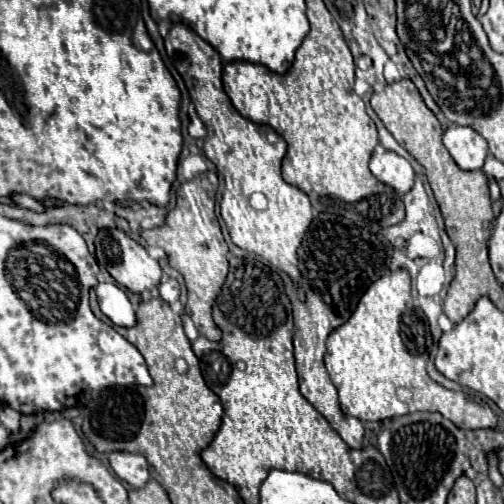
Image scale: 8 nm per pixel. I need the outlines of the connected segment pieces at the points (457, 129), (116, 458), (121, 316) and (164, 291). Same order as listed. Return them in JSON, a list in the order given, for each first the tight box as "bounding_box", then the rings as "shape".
[{"bounding_box":[444,124,488,170],"shape":[[[450,124],[444,132],[444,146],[454,162],[464,170],[478,170],[488,156],[488,142],[470,126]]]},{"bounding_box":[108,452,150,488],"shape":[[[112,452],[108,454],[110,466],[116,472],[116,476],[124,482],[128,482],[132,488],[142,488],[150,480],[150,468],[142,454],[130,454],[130,452]]]},{"bounding_box":[96,284,136,328],"shape":[[[98,284],[96,286],[96,296],[98,296],[98,306],[104,316],[112,320],[116,326],[132,328],[136,324],[134,308],[126,296],[126,292],[116,286],[116,284]]]},{"bounding_box":[158,278,178,304],"shape":[[[166,278],[160,286],[158,286],[158,290],[160,290],[160,296],[168,302],[168,304],[172,304],[172,302],[176,302],[178,300],[178,282],[174,280],[174,278]]]}]

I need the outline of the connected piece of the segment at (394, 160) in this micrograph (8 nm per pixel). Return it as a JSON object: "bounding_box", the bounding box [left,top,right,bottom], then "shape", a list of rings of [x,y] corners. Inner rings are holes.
{"bounding_box":[370,150,414,194],"shape":[[[380,150],[370,158],[370,172],[384,184],[406,194],[414,184],[414,170],[410,162],[396,152]]]}

